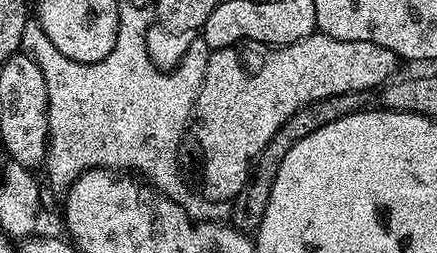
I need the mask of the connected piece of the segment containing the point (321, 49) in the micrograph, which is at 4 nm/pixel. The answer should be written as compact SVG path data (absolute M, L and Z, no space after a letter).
M320 32L309 34L289 46L249 48L246 54L241 50L244 49L225 46L222 50L210 53L205 79L193 106L191 134L197 137L197 146L201 149L201 170L205 173L203 193L212 202L229 202L236 196L239 188L243 188L243 184L249 181L253 161L259 152L263 152L263 148L267 148L267 140L279 132L281 125L300 106L323 100L327 96L339 96L343 92L376 91L398 73L396 70L399 65L396 54L374 42L335 40Z

